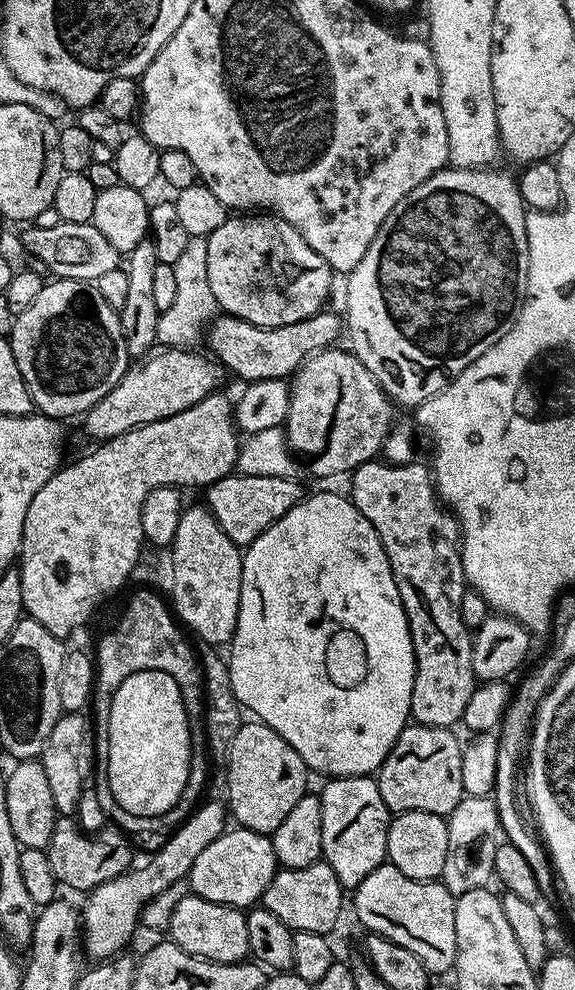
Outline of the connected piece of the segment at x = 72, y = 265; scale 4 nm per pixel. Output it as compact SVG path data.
M66 224L38 228L28 226L22 232L22 247L25 253L33 252L46 267L52 271L53 277L62 280L96 281L102 274L114 270L121 263L122 253L114 250L106 237L98 234L98 230L90 224Z

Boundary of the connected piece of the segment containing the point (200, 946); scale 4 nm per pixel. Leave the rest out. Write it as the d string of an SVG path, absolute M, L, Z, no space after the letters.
M187 894L178 902L167 927L171 943L177 944L191 956L223 964L241 963L249 955L246 942L246 915L231 904L210 902L195 894Z

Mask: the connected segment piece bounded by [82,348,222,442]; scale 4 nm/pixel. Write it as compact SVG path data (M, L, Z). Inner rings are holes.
M164 348L133 363L109 394L83 415L84 428L93 441L103 442L138 426L172 417L213 395L220 384L222 368L215 359L207 360L196 350Z

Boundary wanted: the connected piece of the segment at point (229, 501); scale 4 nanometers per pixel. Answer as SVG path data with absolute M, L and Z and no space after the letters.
M233 474L222 478L218 482L207 485L208 504L207 511L213 520L223 532L230 542L234 542L237 546L247 546L253 544L261 534L268 529L271 524L278 522L284 515L288 513L294 505L300 503L304 499L305 489L300 489L300 484L288 474L273 474L271 476L246 476L243 474Z

